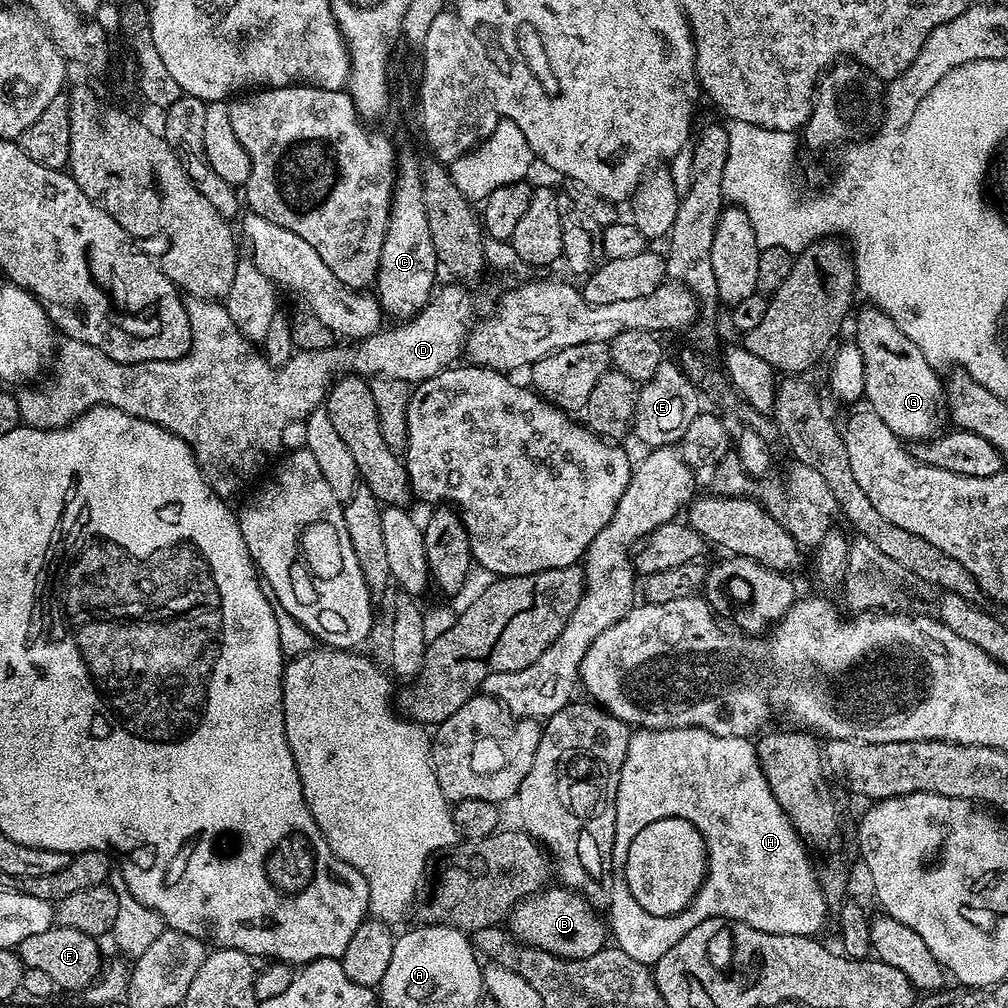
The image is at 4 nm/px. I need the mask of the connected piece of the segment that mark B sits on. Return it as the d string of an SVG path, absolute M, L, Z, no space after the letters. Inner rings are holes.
M563 886L552 887L545 887L512 907L512 913L506 921L511 937L521 944L564 959L588 958L605 948L610 940L605 917L598 914L585 896Z

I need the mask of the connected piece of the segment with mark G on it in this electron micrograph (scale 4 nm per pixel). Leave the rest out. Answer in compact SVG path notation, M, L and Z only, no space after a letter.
M867 306L856 316L856 336L854 342L862 354L864 363L864 395L868 400L867 407L894 434L905 442L919 442L937 435L940 424L940 412L942 416L942 401L946 396L946 388L936 377L937 369L902 334L900 327L881 310L879 306Z

